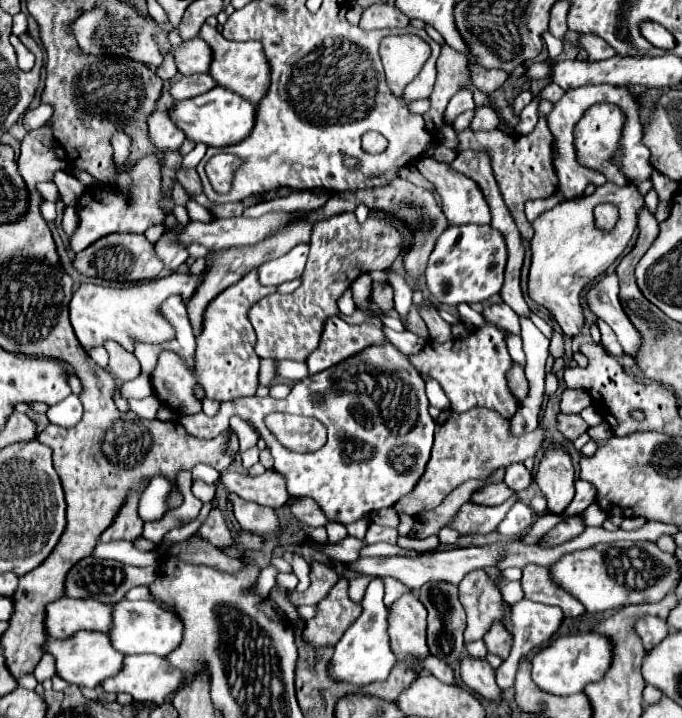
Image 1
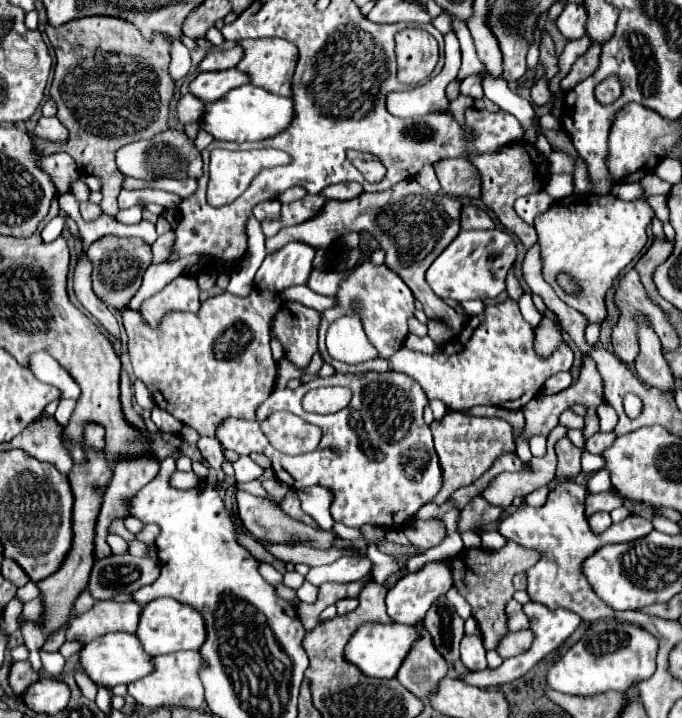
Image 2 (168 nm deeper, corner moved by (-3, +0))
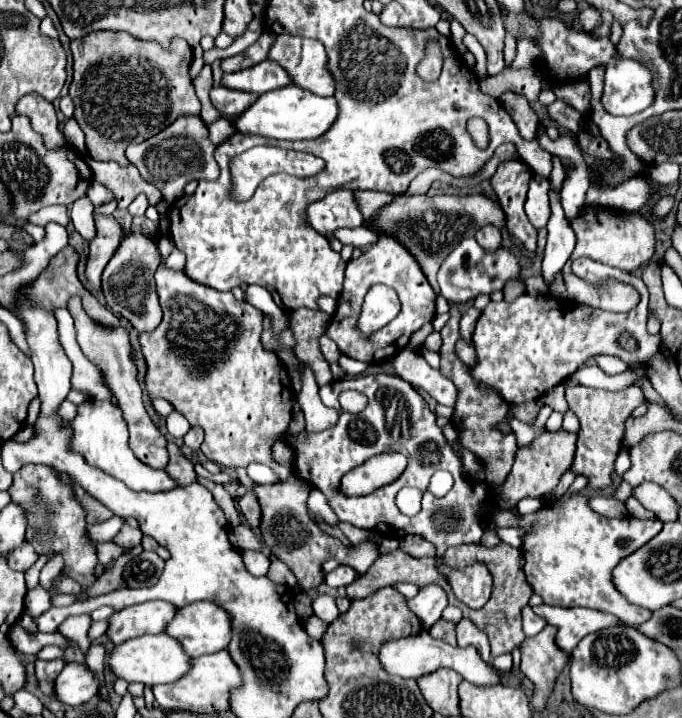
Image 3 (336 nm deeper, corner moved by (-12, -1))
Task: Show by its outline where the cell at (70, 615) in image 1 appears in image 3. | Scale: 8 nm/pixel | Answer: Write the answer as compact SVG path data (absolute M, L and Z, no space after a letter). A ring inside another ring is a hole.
M146 601L140 605L130 605L110 615L106 635L114 645L118 645L132 637L162 633L174 613L176 607L166 601Z

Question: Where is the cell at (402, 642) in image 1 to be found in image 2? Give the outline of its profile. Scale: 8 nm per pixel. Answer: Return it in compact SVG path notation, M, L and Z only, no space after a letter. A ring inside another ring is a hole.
M415 624L423 638L413 646L411 654L405 658L403 666L397 672L397 680L413 692L417 698L427 700L437 692L439 680L447 674L445 658L435 650L429 634L423 630L423 624Z

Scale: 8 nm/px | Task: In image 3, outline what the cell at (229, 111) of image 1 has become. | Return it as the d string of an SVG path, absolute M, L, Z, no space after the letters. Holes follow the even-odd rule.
M286 85L268 93L262 93L248 111L238 115L232 125L242 135L260 135L272 139L314 139L320 137L334 123L338 113L336 99L332 97L316 97L296 85Z

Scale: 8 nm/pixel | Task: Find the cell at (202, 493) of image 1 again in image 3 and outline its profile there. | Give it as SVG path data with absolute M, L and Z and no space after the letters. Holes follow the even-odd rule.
M98 399L84 401L82 405L78 405L78 415L70 423L70 427L74 431L74 437L70 443L72 451L82 453L90 465L124 481L130 489L156 493L156 491L168 491L178 487L178 483L166 471L152 469L134 457L134 453L128 447L128 429L122 419L122 411L114 407L110 401L98 401Z

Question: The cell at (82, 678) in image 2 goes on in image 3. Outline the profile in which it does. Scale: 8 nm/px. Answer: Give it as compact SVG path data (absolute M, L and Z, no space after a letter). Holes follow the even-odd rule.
M78 615L78 617L68 617L68 619L60 625L60 629L58 629L58 631L64 633L66 637L72 637L74 641L78 641L78 645L80 645L80 650L84 656L90 647L90 641L88 641L88 637L86 637L86 631L88 631L90 623L92 623L90 615Z

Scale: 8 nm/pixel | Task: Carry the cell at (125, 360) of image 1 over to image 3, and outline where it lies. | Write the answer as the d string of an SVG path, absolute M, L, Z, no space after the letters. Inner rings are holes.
M94 215L98 235L88 243L88 263L86 263L86 279L90 289L100 291L100 275L110 257L114 255L120 239L122 227L112 215Z

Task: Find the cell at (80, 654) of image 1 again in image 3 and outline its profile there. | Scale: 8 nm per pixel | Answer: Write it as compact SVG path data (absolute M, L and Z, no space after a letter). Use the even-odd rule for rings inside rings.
M166 633L160 635L142 635L136 639L128 639L108 653L108 667L110 671L128 683L144 683L144 685L158 685L158 683L172 683L180 679L190 669L190 657L184 655L180 643Z

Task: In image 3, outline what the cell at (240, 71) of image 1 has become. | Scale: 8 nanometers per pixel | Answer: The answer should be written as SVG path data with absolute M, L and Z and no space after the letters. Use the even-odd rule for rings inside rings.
M282 33L272 43L268 59L288 71L292 85L322 97L334 93L334 81L326 69L326 51L320 41Z

